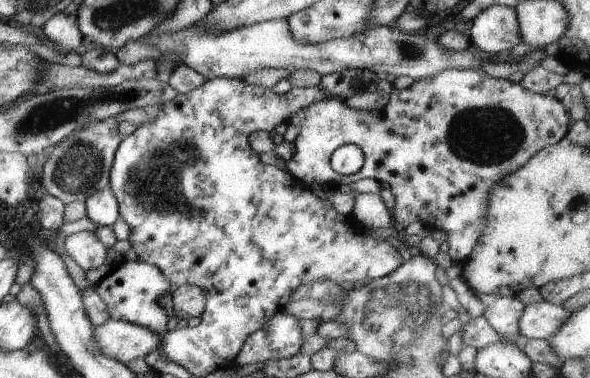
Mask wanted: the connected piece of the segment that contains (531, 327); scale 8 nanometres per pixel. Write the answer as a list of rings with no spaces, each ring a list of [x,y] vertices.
[[[543,300],[525,307],[519,320],[519,329],[525,337],[546,340],[552,337],[552,333],[556,333],[568,319],[570,313],[562,305]]]

